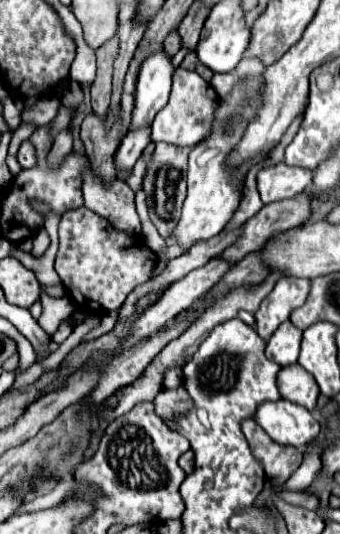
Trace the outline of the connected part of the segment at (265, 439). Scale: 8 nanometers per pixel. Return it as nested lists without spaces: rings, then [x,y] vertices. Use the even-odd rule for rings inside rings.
[[[253,418],[243,420],[241,428],[249,442],[253,456],[261,462],[265,476],[275,488],[281,488],[289,480],[289,476],[301,466],[303,450],[295,446],[277,444],[265,434],[265,430]]]

